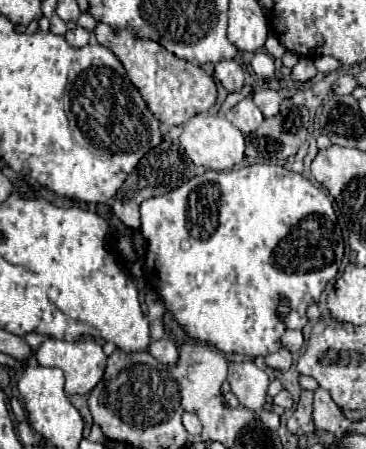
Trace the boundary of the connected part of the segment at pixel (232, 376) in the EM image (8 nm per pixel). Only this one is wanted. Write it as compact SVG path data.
M253 361L229 363L229 383L231 391L237 395L243 407L259 411L265 403L269 377L263 369L259 369Z

